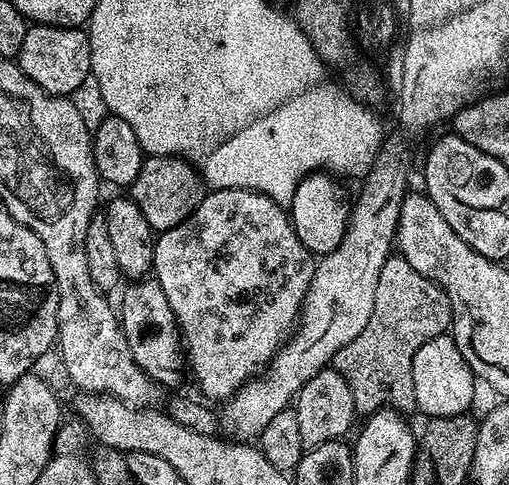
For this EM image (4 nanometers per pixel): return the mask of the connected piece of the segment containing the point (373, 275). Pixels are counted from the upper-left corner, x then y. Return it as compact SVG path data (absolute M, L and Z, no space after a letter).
M387 141L381 152L376 156L372 168L361 179L358 190L358 199L353 199L350 208L350 221L346 223L346 231L340 244L332 252L321 255L317 259L310 291L302 305L300 325L291 333L290 341L278 351L278 355L270 361L261 376L255 376L241 386L235 392L233 398L225 403L226 418L224 414L224 426L235 434L238 440L254 440L262 435L264 428L272 421L276 412L287 409L292 399L312 380L312 376L319 374L321 370L327 369L337 359L340 348L360 332L364 332L364 324L372 316L372 304L376 304L376 280L380 280L380 268L392 257L392 243L398 232L398 221L400 220L400 208L402 201L408 193L410 182L410 154L402 142Z

